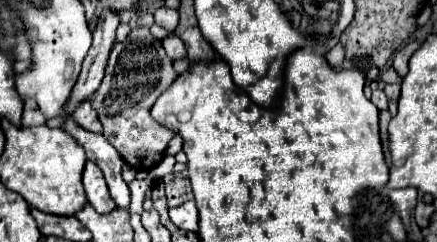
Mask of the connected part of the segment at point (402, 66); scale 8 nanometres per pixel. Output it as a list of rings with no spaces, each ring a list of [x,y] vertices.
[[[414,41],[414,43],[408,43],[406,47],[402,47],[398,53],[396,53],[396,57],[394,57],[394,61],[392,61],[392,67],[396,69],[396,73],[400,75],[400,77],[404,77],[406,75],[406,71],[408,71],[408,59],[412,57],[412,53],[414,53],[414,49],[418,49],[418,41]]]

